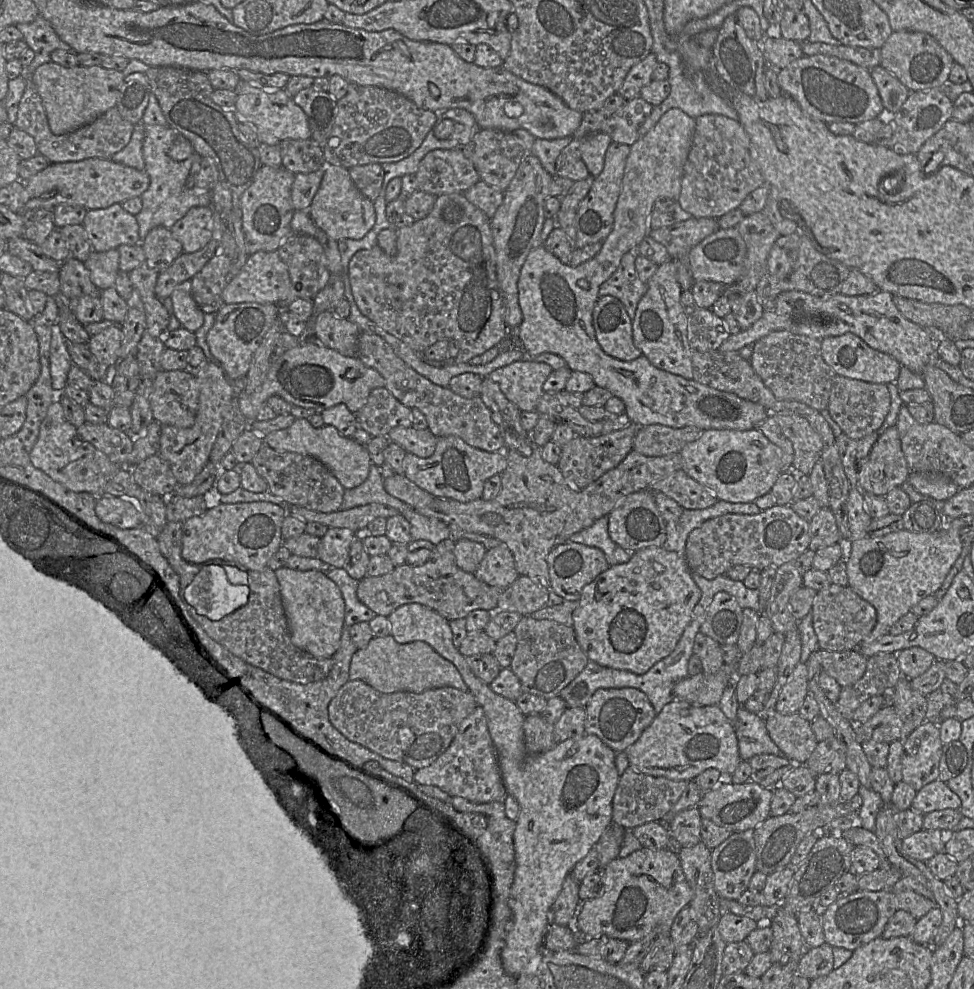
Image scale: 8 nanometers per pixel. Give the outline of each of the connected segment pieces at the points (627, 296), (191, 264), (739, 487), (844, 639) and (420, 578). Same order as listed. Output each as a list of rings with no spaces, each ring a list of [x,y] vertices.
[[[636,251],[625,253],[618,269],[599,289],[599,297],[613,296],[619,299],[632,320],[639,301],[647,292],[647,283],[638,276],[635,268]]]
[[[214,211],[213,231],[209,243],[199,251],[181,253],[174,262],[158,274],[155,285],[156,296],[163,300],[170,297],[174,288],[196,275],[216,254],[221,245],[220,213]]]
[[[757,428],[740,431],[710,429],[680,452],[682,469],[705,486],[718,500],[753,503],[771,491],[781,472],[781,451]]]
[[[831,584],[828,588],[818,591],[812,605],[812,619],[818,648],[831,652],[845,652],[858,649],[864,638],[873,630],[877,613],[869,602],[849,586]]]
[[[445,539],[435,545],[431,557],[420,566],[407,563],[396,566],[393,571],[382,576],[366,576],[357,588],[360,602],[377,615],[388,617],[397,608],[417,603],[430,608],[451,621],[466,618],[474,610],[497,611],[499,598],[505,588],[488,585],[480,581],[474,573],[461,570],[454,556],[455,541]]]

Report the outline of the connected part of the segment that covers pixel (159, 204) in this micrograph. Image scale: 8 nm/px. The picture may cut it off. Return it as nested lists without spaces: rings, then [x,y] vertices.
[[[144,125],[145,137],[143,141],[144,171],[148,174],[150,184],[148,189],[141,194],[141,211],[135,215],[139,226],[140,243],[149,231],[157,226],[170,229],[178,220],[186,215],[193,207],[211,206],[212,192],[202,189],[187,189],[185,181],[189,175],[191,166],[197,158],[193,152],[186,160],[175,161],[168,155],[168,150],[181,135],[177,130],[166,125]]]

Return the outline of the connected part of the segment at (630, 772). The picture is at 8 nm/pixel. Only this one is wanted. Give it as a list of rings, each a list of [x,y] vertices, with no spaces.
[[[629,766],[619,777],[612,801],[612,822],[633,829],[652,821],[660,821],[672,809],[687,787],[688,781],[670,780],[637,771]]]

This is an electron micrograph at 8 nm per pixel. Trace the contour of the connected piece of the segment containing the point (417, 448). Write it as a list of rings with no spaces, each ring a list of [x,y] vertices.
[[[395,427],[387,435],[390,442],[401,446],[420,458],[430,457],[436,448],[438,438],[427,428],[415,429],[413,427]]]

